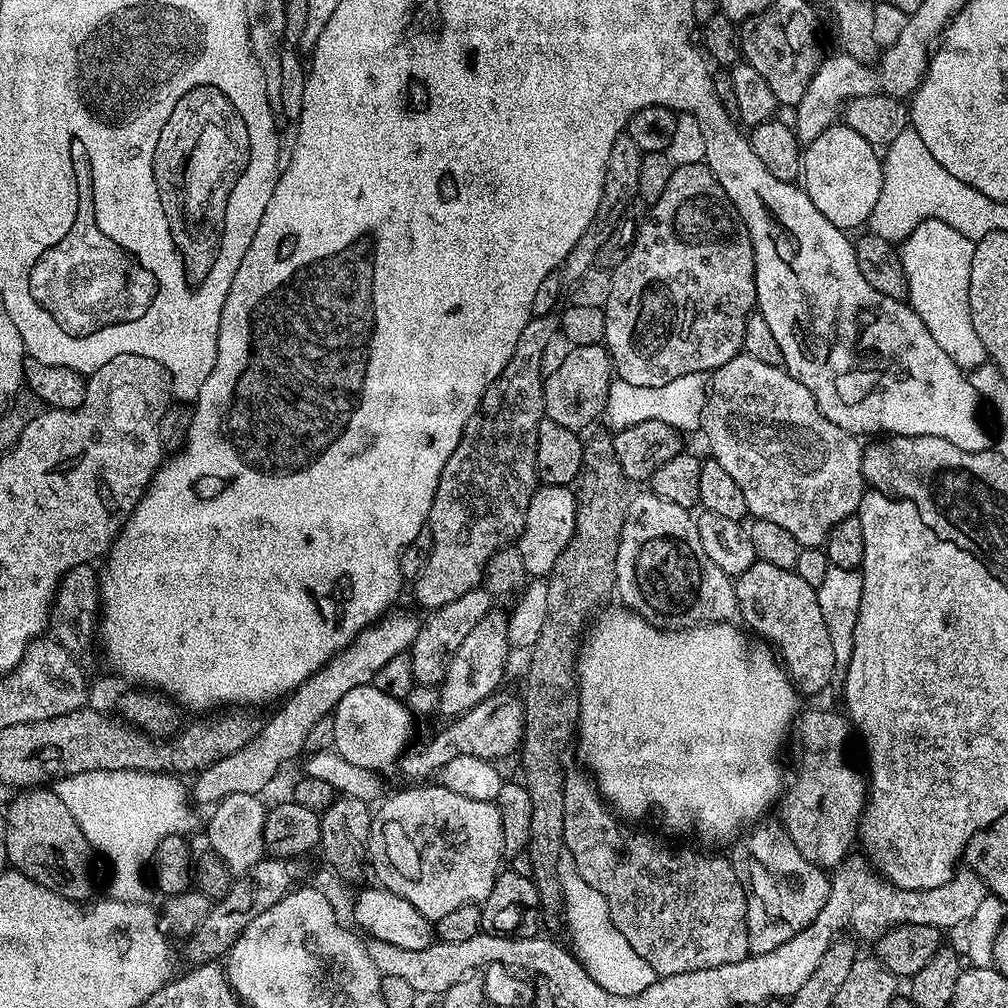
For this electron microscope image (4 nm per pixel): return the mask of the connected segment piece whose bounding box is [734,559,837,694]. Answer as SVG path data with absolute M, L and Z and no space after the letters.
M755 560L750 566L750 570L746 570L740 576L735 577L734 583L736 585L736 606L739 615L744 616L744 620L753 628L754 631L758 632L765 641L771 644L774 649L775 655L778 657L783 669L788 673L793 684L796 685L797 689L801 693L809 692L809 694L815 694L823 690L823 688L829 687L833 683L832 672L837 671L836 663L834 662L834 649L830 647L830 633L826 631L826 622L822 619L822 610L818 607L818 598L816 597L816 590L810 586L810 582L802 582L802 578L798 578L796 571L790 568L783 568L782 566L770 566L770 562L762 562L761 560Z

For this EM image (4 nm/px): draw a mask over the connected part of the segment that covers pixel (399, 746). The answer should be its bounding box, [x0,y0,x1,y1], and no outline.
[332,684,412,770]

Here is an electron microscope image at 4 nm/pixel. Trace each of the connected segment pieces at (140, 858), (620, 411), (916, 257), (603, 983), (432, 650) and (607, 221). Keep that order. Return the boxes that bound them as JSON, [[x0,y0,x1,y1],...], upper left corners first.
[[54,770,196,904],[604,372,709,434],[899,226,988,370],[558,850,658,995],[410,587,494,686],[562,134,641,282]]

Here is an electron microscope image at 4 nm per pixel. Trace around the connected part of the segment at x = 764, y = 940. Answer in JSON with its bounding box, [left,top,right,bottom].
[730,823,831,953]

